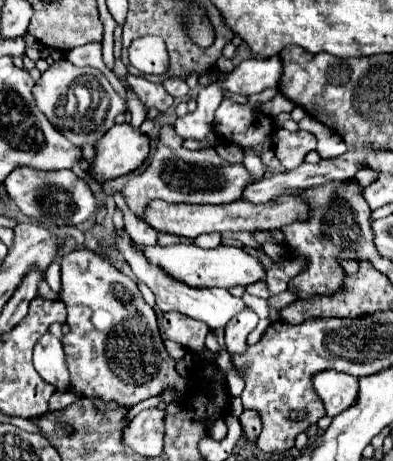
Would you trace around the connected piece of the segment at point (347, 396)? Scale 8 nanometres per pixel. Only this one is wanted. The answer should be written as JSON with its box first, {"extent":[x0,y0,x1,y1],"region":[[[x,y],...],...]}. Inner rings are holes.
{"extent":[314,370,358,418],"region":[[[326,370],[314,376],[314,388],[332,418],[358,402],[358,378],[350,374]]]}

